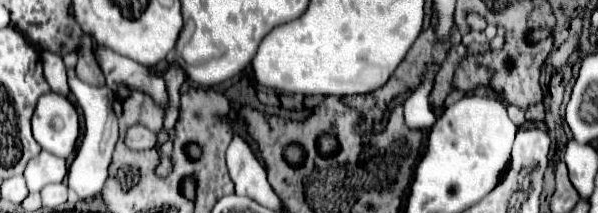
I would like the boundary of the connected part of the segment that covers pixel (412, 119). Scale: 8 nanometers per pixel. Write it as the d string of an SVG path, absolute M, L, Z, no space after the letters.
M430 65L426 71L424 83L404 103L404 121L410 129L424 129L426 131L436 121L436 115L432 113L430 103L428 103L428 93L432 91L436 73L438 73L438 65Z

